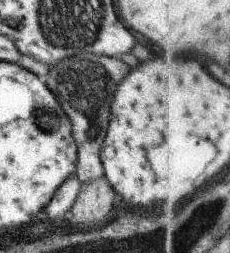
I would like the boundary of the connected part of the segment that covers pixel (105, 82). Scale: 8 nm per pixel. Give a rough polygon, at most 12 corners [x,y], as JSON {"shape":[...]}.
{"shape":[[80,53],[42,80],[69,119],[79,186],[104,178],[104,106],[128,66]]}

